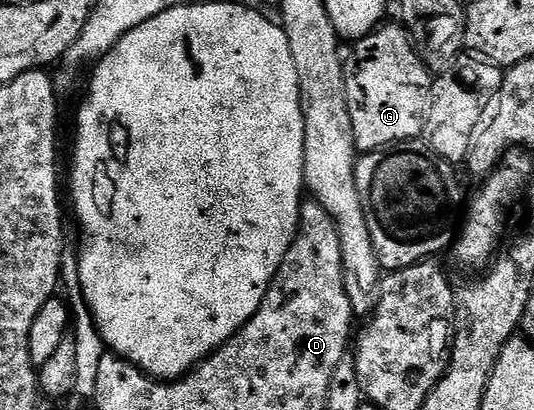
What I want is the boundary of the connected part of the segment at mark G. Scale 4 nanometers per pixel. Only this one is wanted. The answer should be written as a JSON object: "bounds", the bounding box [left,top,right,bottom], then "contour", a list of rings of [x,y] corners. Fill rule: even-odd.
{"bounds":[343,23,433,154],"contour":[[[384,23],[350,46],[343,74],[353,119],[353,139],[360,154],[411,143],[425,133],[427,104],[431,101],[433,74],[411,41],[402,24]]]}

